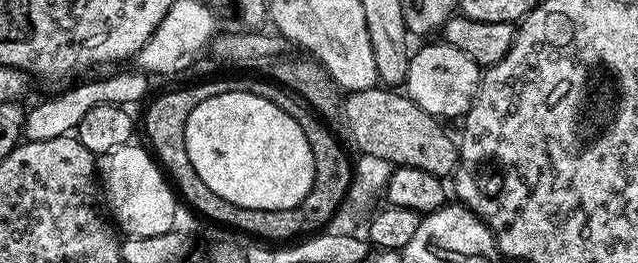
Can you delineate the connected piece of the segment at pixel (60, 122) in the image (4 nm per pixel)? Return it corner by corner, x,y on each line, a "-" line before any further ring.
141,71
137,73
115,73
111,77
105,77
102,81
89,81
83,85
77,85
74,89
65,89
54,97
38,103
34,109
30,108
25,115
23,126
23,137
27,141
42,141
43,139
59,139
70,136
76,130
77,124
91,111
91,107
100,105
120,105
122,107
133,107
136,101
144,102
146,74

